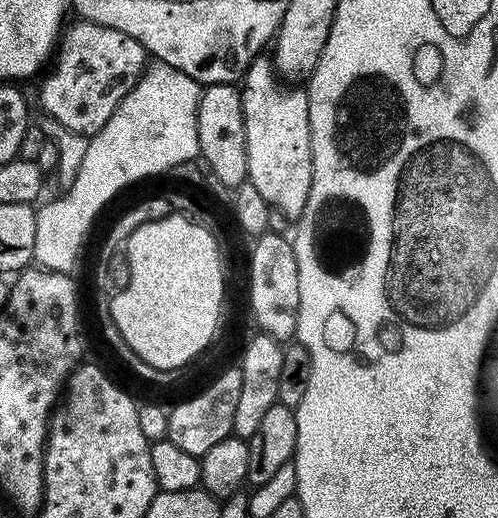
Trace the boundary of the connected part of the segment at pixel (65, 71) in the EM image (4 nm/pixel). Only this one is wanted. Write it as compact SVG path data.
M76 21L73 27L65 26L54 52L52 72L50 67L40 87L43 114L78 134L89 137L97 135L128 90L143 75L145 66L143 45L118 29L87 21Z

